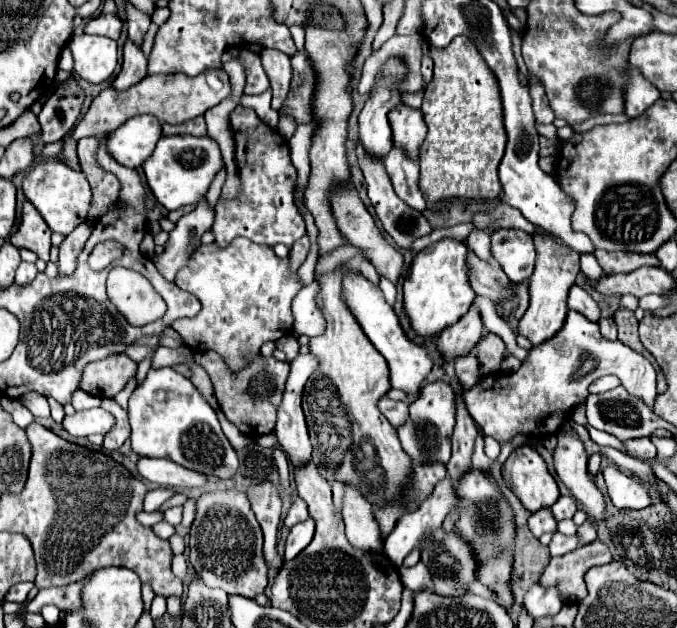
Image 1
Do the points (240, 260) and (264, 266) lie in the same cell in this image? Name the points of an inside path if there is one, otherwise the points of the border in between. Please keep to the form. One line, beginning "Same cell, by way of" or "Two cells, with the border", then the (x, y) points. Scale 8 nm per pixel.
Same cell, by way of (252, 261)

